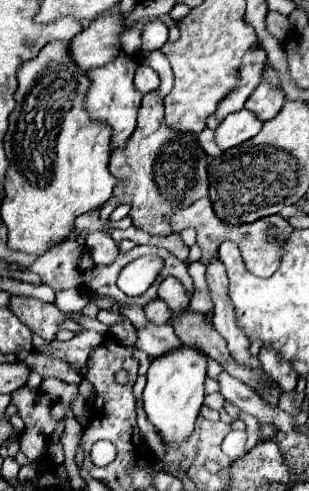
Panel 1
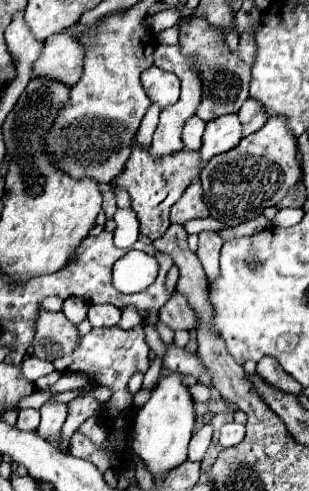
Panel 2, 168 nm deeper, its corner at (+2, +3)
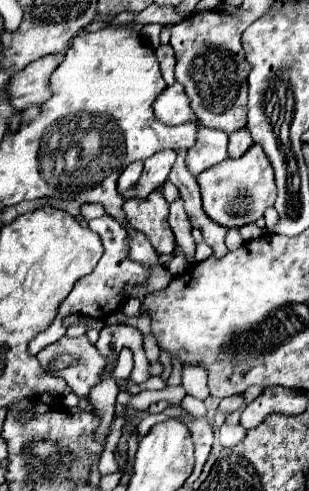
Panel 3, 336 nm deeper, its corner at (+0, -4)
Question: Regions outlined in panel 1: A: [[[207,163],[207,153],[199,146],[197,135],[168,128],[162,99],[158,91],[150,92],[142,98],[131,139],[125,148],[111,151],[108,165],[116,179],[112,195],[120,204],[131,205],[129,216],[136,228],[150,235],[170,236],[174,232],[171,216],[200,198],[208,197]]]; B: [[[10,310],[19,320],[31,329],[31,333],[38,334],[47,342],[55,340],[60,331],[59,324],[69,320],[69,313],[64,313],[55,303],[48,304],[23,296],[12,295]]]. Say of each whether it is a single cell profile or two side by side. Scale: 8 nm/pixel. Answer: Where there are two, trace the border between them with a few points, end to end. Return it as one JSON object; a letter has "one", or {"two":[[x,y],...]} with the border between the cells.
{"A":"one","B":"one"}

